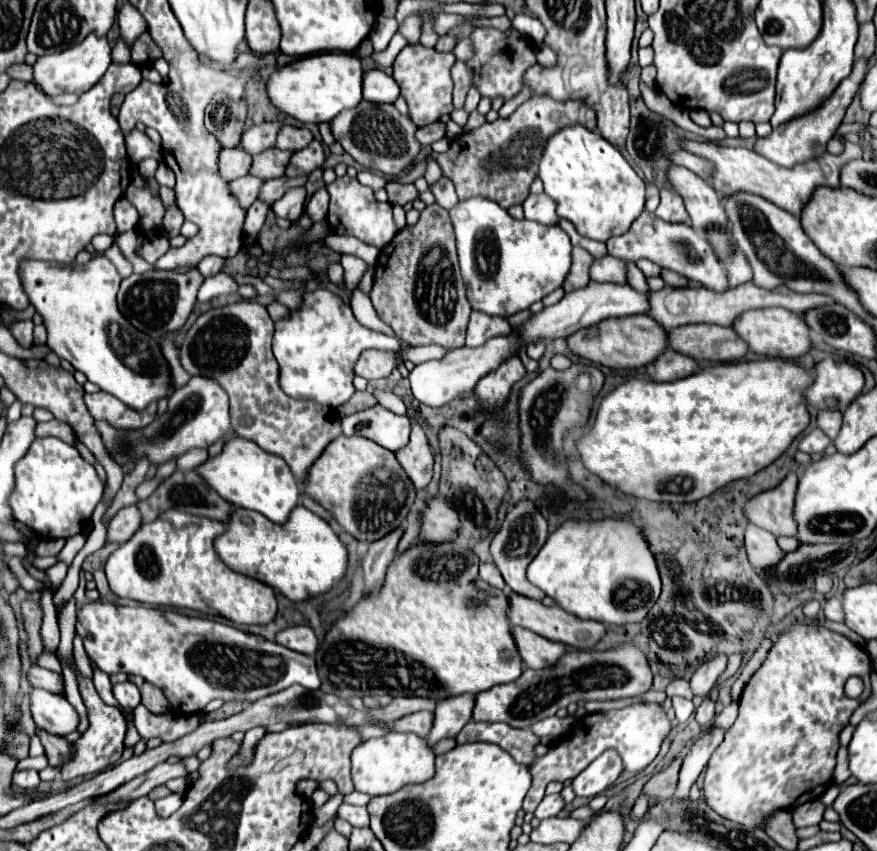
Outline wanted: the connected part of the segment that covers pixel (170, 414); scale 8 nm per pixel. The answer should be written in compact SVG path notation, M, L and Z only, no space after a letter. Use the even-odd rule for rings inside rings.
M200 376L190 378L188 384L178 388L168 400L168 410L160 414L154 422L150 422L146 428L118 430L104 420L98 420L94 426L102 436L108 456L112 456L112 460L120 466L138 464L142 458L146 458L150 466L162 466L186 454L188 450L208 448L218 440L228 442L234 438L226 392L218 386L218 382L210 378L200 378Z

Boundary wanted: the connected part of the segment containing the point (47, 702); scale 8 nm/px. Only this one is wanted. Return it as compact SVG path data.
M32 688L30 712L38 728L52 734L68 734L78 726L78 714L64 696L52 696L44 688Z

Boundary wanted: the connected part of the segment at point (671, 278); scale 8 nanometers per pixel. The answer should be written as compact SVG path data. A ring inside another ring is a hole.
M662 270L660 276L662 276L662 280L664 280L668 286L680 286L680 288L684 288L684 286L700 286L700 284L694 284L694 282L690 282L688 278L672 272L672 270Z

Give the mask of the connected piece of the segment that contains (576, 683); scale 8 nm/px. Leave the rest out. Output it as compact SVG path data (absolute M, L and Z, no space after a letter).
M618 646L608 652L566 652L556 666L544 670L524 670L522 676L510 684L496 684L488 692L476 694L476 706L472 720L476 722L506 722L512 728L530 728L534 722L556 714L570 702L578 700L612 700L612 698L632 698L642 696L652 686L652 672L646 656L634 646Z

